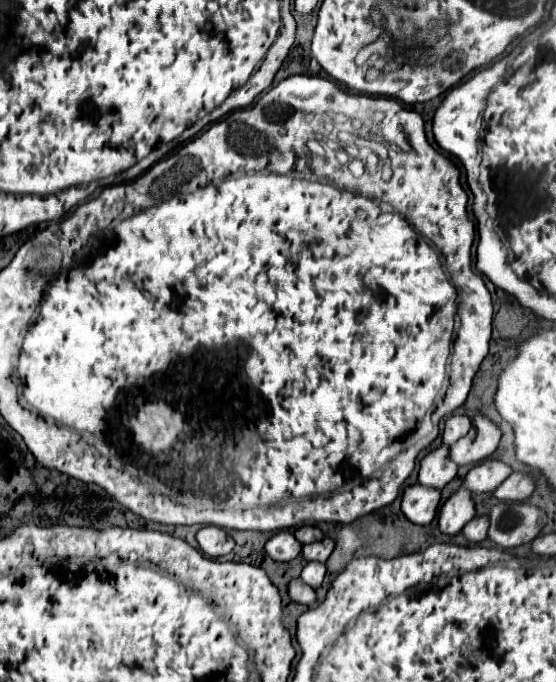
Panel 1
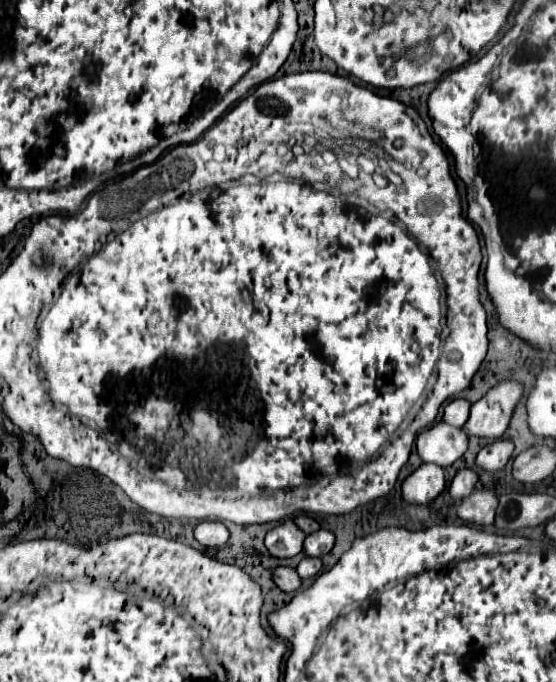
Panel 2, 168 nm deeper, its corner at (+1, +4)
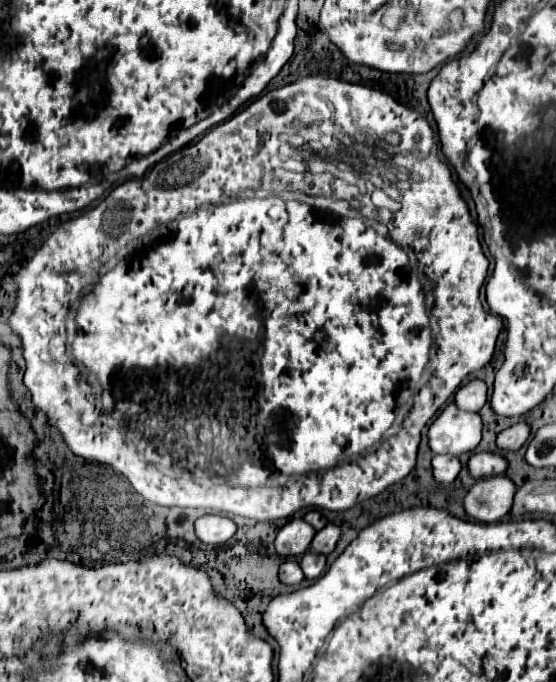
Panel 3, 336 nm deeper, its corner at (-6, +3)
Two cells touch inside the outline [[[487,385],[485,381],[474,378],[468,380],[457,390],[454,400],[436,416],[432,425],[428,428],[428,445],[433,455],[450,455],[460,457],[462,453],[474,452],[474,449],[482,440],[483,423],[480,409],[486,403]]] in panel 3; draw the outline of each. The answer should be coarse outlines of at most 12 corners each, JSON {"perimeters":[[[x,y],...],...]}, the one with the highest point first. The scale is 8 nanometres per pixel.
{"perimeters":[[[474,378],[460,386],[457,409],[479,413],[486,403],[487,385]],[[447,405],[428,428],[433,455],[460,457],[482,440],[481,415]]]}

